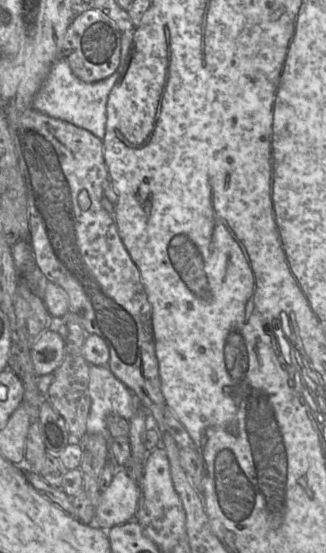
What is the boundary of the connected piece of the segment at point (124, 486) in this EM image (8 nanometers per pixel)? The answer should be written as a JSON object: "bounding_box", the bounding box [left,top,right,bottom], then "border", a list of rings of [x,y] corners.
{"bounding_box":[94,467,140,531],"border":[[[123,467],[115,472],[110,486],[101,492],[95,509],[94,524],[108,531],[116,525],[136,519],[140,488]]]}

